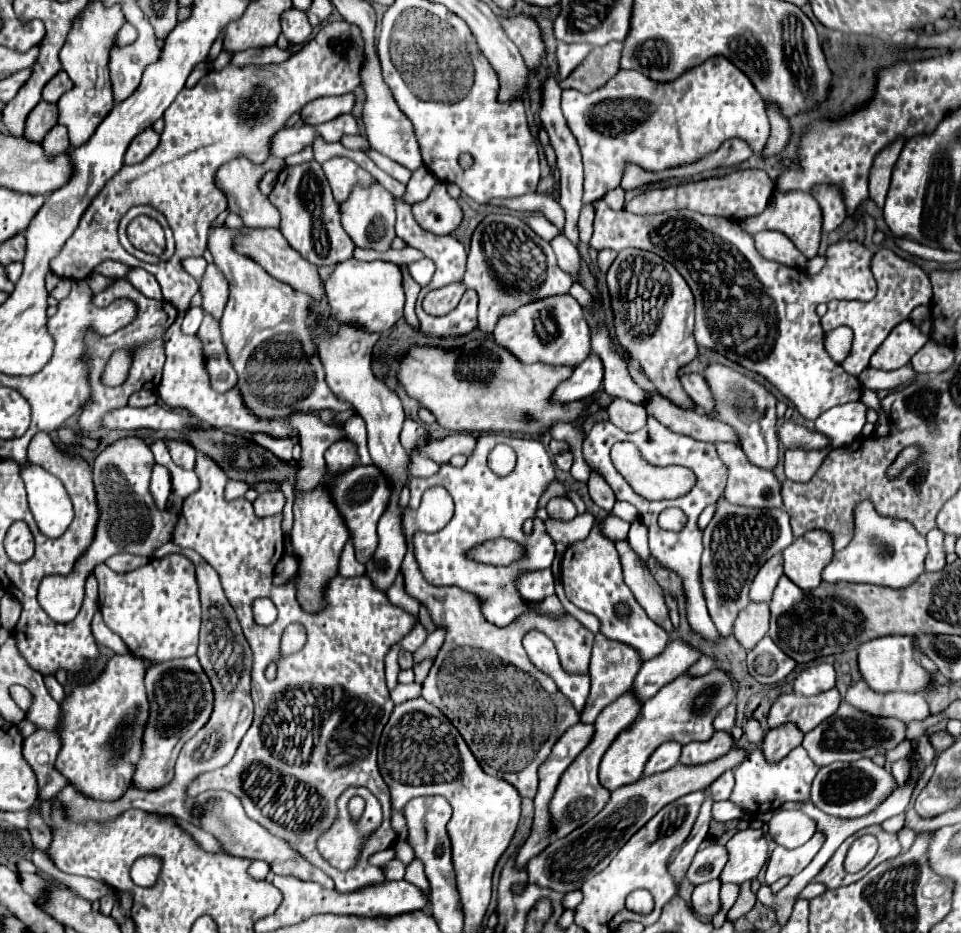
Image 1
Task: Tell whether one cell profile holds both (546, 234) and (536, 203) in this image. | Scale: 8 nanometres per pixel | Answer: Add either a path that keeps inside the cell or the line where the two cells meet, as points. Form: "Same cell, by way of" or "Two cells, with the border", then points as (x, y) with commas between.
Two cells, with the border (528, 216), (531, 214), (542, 214), (546, 219), (548, 219), (548, 221), (551, 221), (556, 227), (558, 227), (559, 230), (562, 231)

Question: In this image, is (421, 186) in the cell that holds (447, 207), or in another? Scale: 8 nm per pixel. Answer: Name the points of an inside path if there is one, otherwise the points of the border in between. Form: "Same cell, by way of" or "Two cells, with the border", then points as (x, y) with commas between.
Two cells, with the border (411, 206), (427, 199), (438, 181)

